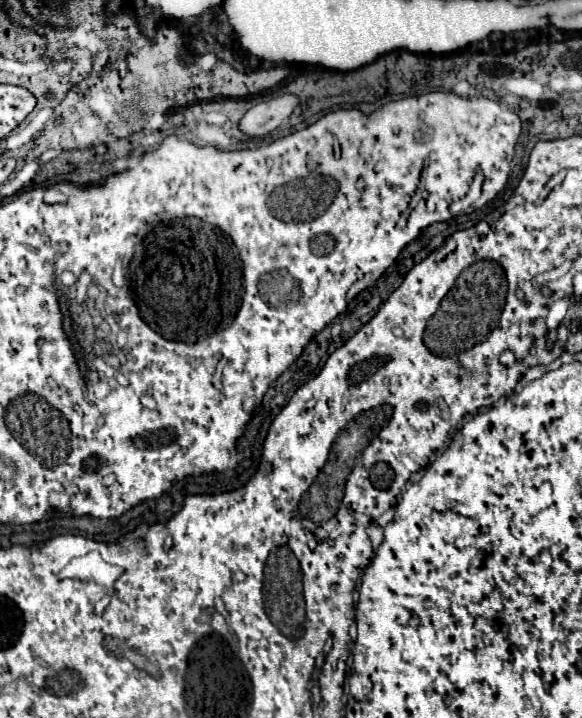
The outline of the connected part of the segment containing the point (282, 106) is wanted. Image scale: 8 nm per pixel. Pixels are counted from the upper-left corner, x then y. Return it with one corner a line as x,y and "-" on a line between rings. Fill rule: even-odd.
290,94
262,100
242,116
242,120
238,122
238,128
242,134
250,138
262,138
264,134
276,130
292,114
296,104
298,104
298,98

